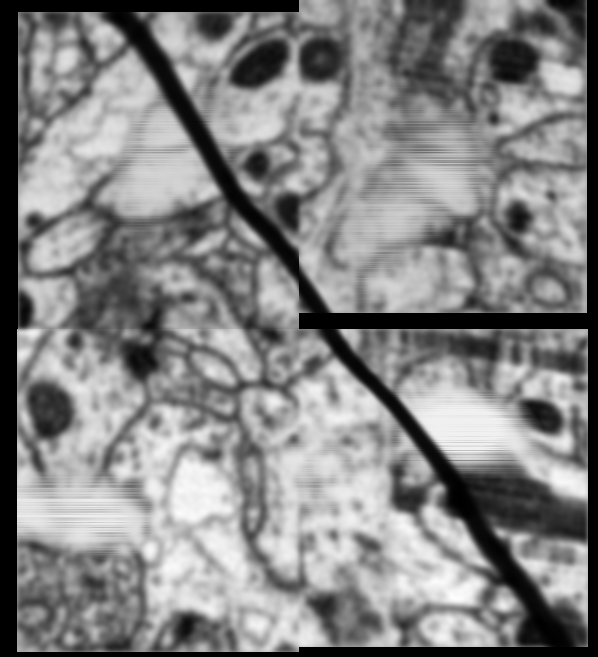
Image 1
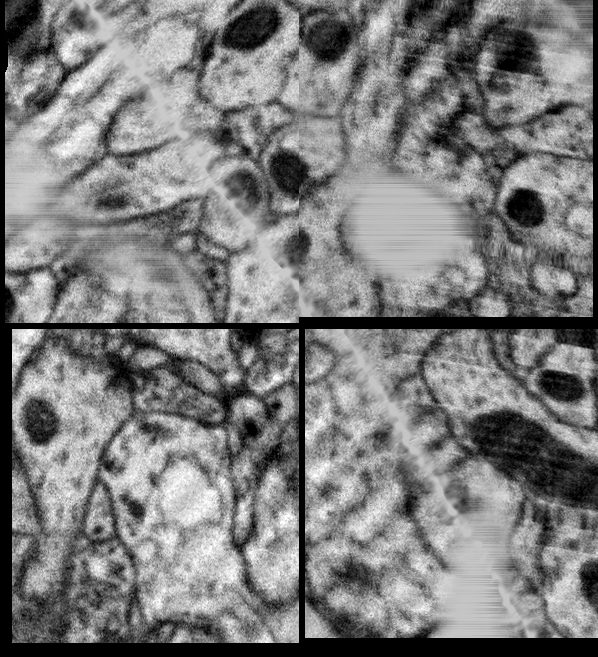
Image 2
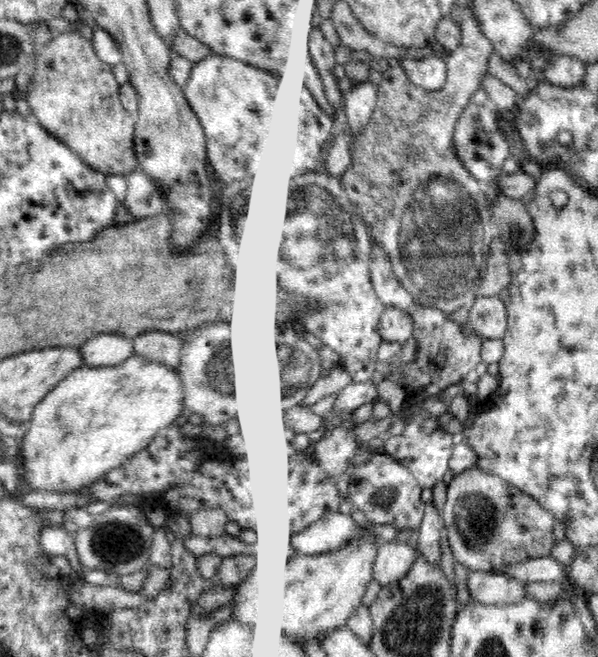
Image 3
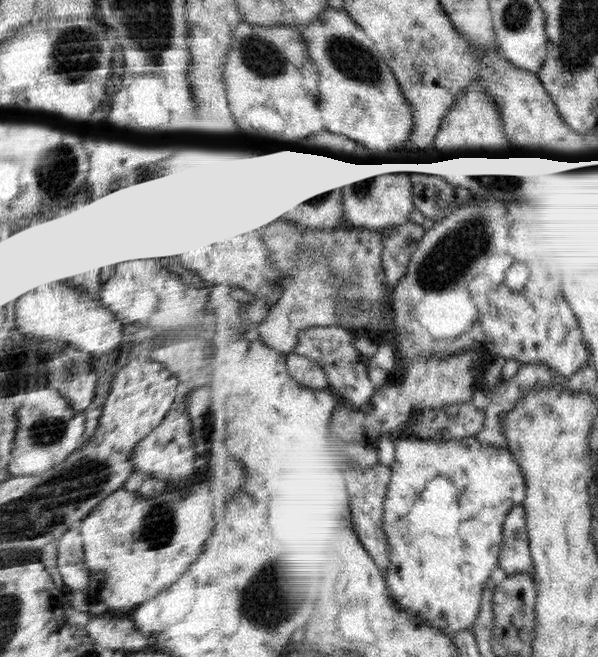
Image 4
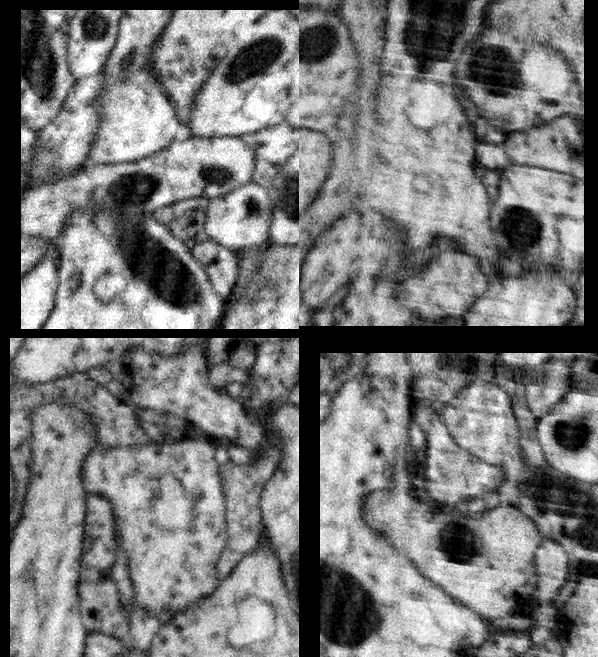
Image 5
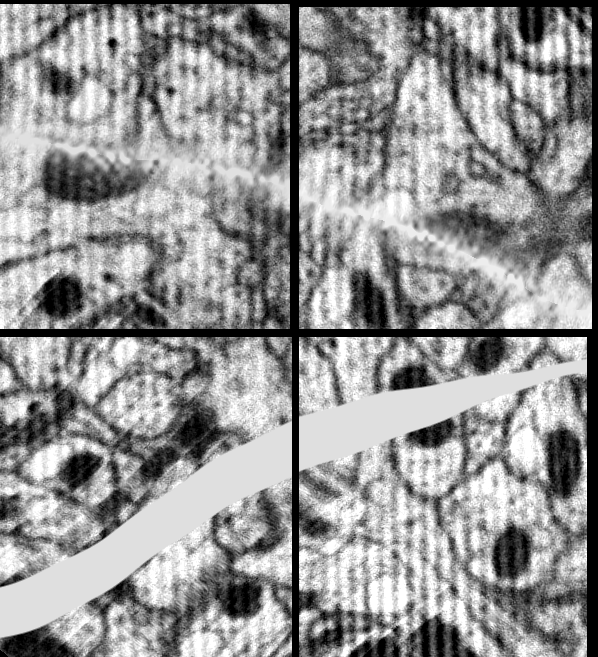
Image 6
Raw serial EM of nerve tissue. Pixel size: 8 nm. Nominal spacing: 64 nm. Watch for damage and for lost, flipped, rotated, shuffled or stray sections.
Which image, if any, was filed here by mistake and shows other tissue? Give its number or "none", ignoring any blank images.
3

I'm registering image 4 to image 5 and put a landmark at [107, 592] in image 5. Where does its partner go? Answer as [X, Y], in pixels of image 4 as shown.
[504, 604]

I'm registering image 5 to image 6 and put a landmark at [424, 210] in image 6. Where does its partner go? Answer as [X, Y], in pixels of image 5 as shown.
[139, 287]

